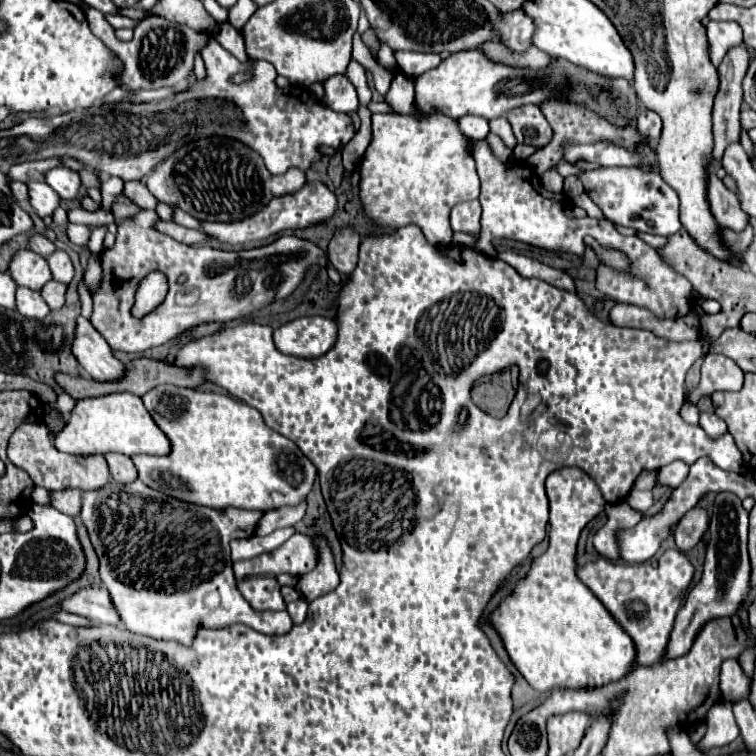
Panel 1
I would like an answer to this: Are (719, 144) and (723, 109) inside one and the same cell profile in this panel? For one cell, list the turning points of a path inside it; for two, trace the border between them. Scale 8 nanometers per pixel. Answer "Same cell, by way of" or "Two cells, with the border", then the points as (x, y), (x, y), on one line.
Same cell, by way of (719, 126)

